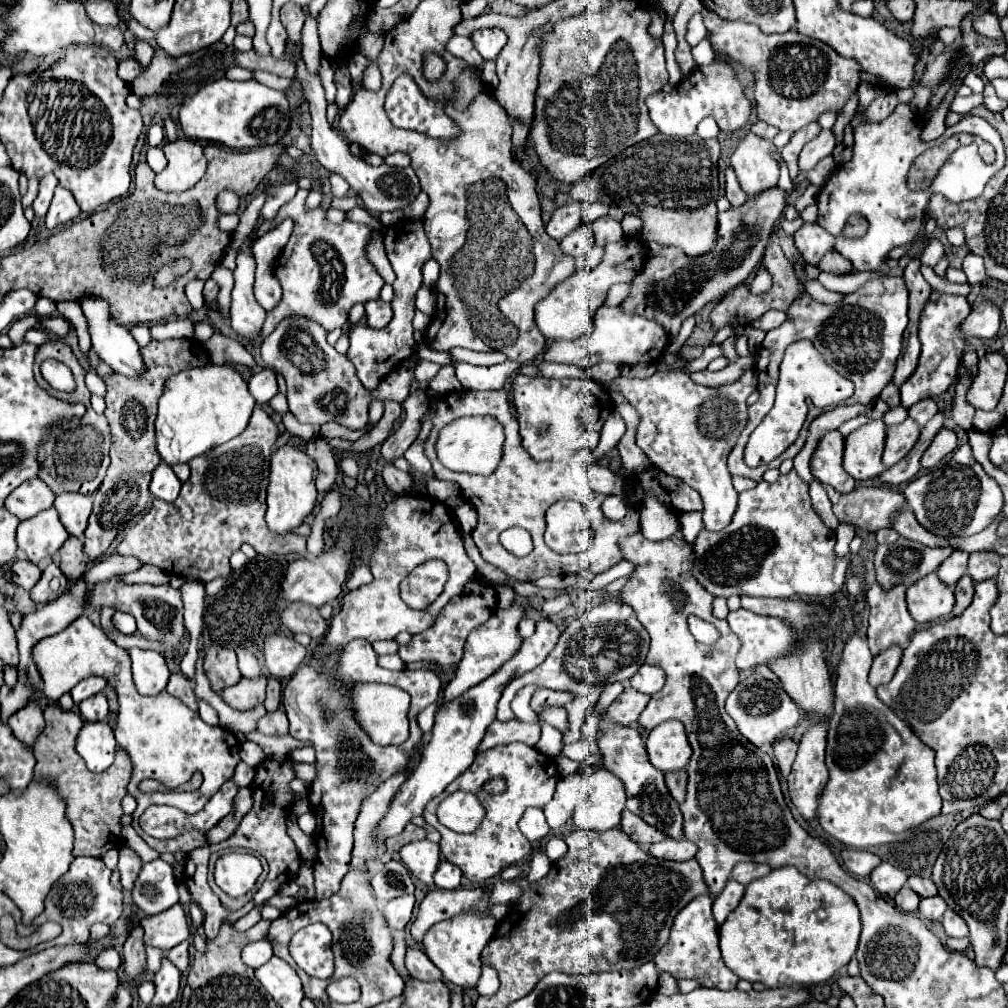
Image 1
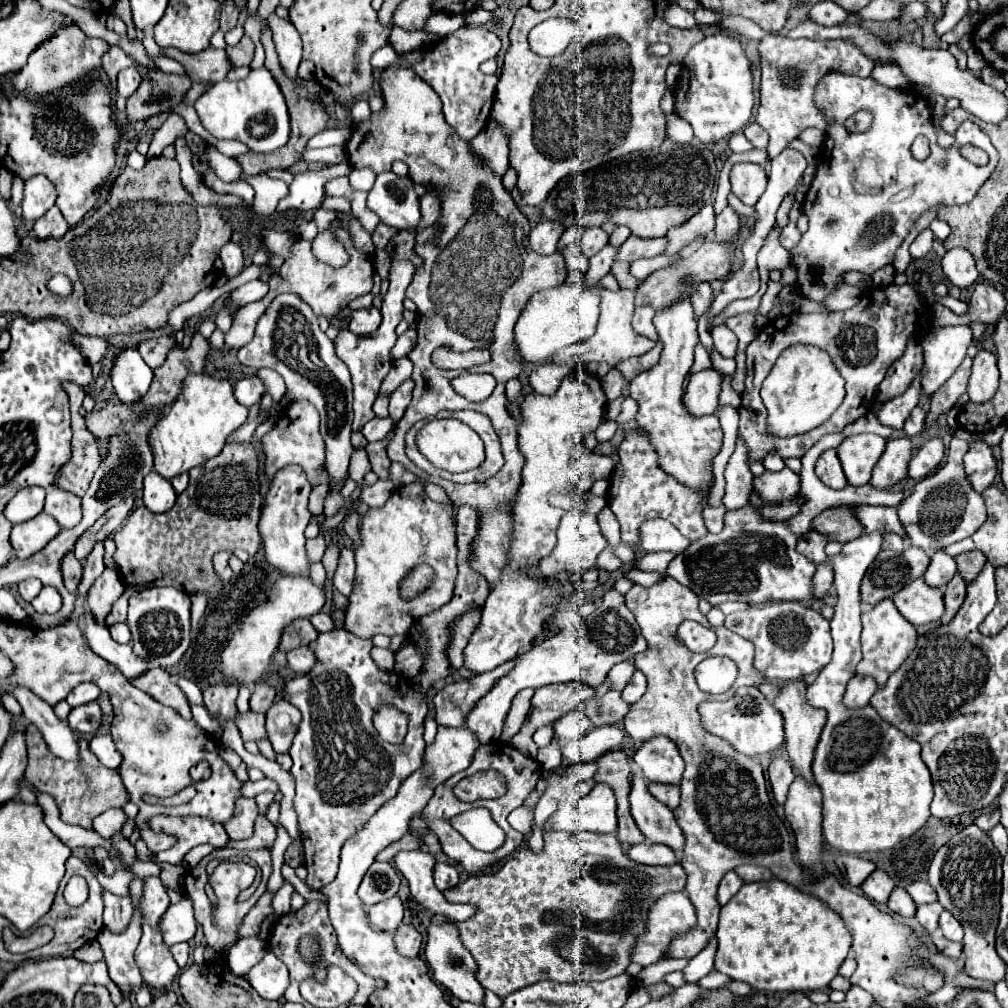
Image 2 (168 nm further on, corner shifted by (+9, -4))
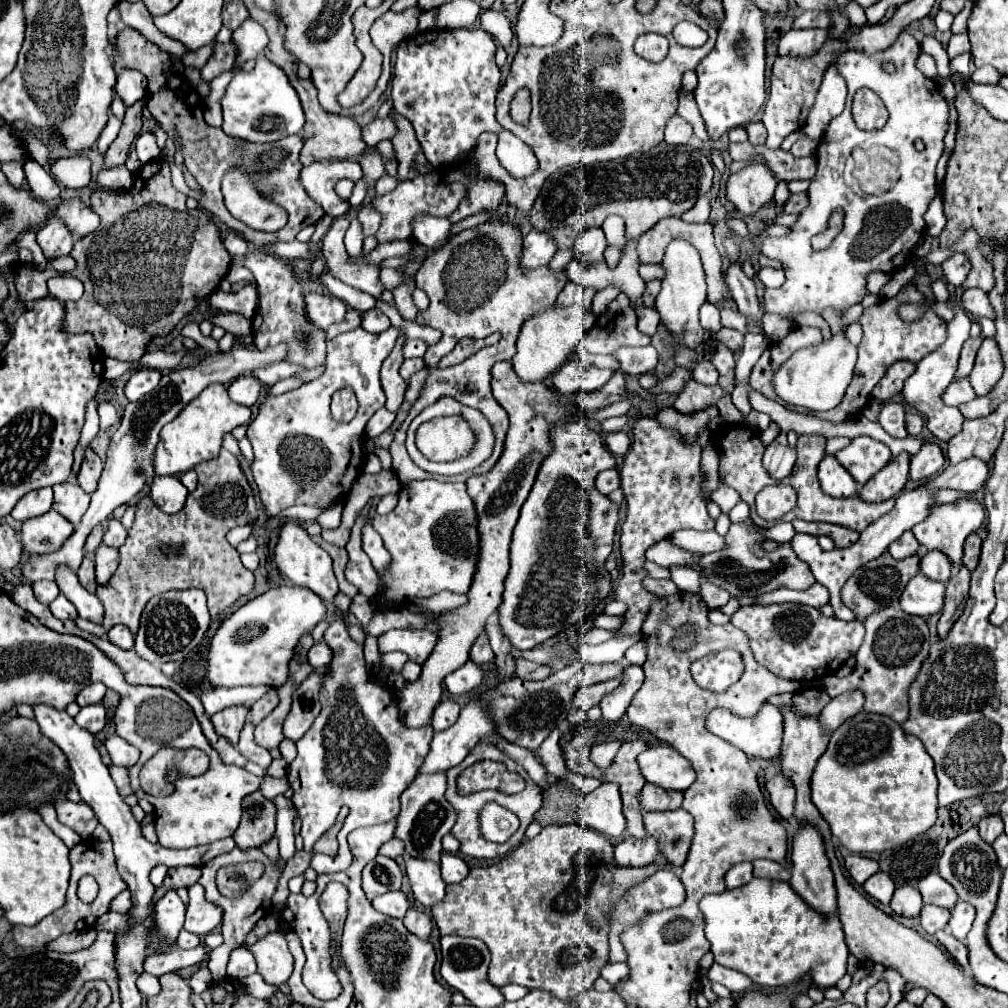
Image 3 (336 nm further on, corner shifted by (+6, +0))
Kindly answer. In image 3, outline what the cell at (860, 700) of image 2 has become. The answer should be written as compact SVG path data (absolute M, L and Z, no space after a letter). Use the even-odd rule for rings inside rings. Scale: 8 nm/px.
M861 689L841 693L829 701L829 705L819 715L819 721L829 733L833 733L845 719L857 715L863 709L863 703L865 703L865 695Z

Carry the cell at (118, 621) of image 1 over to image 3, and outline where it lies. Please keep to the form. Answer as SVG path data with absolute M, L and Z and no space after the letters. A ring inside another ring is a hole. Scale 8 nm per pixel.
M115 625L107 635L113 645L121 649L133 649L133 633L125 625Z

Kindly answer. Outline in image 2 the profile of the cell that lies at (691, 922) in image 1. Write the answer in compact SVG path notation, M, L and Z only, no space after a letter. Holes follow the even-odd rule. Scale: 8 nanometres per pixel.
M684 891L662 895L662 899L654 901L654 905L650 907L648 921L646 921L646 933L642 937L638 937L638 945L634 945L634 953L630 953L630 961L638 963L642 967L648 967L648 965L664 959L664 951L670 945L670 941L676 935L688 931L694 923L696 923L696 911Z

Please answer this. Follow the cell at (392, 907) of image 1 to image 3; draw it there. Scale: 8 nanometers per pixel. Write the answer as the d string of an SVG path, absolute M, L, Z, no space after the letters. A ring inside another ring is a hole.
M389 891L389 893L373 899L371 903L379 913L395 917L395 919L403 919L409 909L409 903L407 903L407 897L403 895L403 891Z

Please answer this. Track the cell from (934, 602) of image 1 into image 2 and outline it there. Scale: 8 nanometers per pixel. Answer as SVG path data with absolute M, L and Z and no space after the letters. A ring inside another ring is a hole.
M916 579L910 585L902 587L892 597L896 609L912 623L912 625L924 625L932 621L940 621L944 613L944 601L942 591L936 587L926 585L924 579Z

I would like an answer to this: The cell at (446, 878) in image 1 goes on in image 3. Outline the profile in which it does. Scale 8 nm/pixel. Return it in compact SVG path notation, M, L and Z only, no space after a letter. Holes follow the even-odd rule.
M451 853L441 855L441 877L447 885L463 881L467 877L467 873L469 873L469 867L461 857L451 855Z

